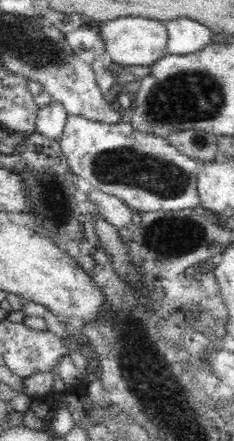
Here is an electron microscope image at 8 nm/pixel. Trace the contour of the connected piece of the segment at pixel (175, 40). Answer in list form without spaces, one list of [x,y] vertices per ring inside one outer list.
[[[190,18],[166,20],[164,23],[169,34],[168,54],[194,54],[212,42],[212,32]]]

